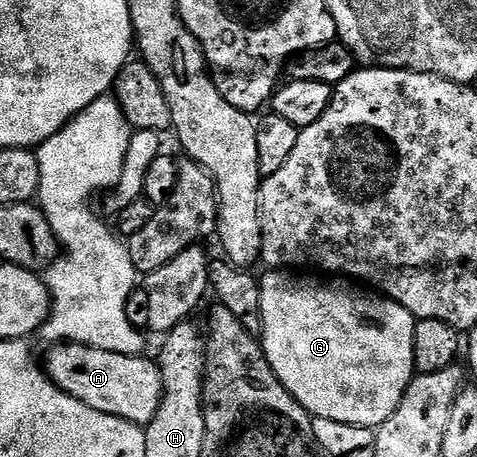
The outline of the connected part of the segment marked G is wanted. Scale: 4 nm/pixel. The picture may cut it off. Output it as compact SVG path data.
M270 270L261 277L262 285L262 335L260 343L276 378L280 378L282 385L290 391L292 398L300 402L300 406L305 412L309 412L311 417L332 418L332 422L348 422L349 424L359 424L365 428L377 429L400 406L400 398L404 398L406 387L410 385L416 373L414 370L414 351L412 350L412 338L414 337L414 325L416 317L404 306L397 304L395 300L389 300L381 294L371 294L361 287L350 282L338 282L333 284L333 279L318 278L322 280L309 280L309 275L295 274L290 270Z

